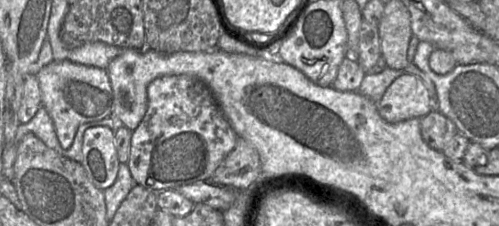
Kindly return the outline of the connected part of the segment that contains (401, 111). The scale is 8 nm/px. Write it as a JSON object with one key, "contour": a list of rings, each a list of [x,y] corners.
{"contour":[[[403,73],[386,89],[377,102],[378,113],[388,123],[423,118],[434,110],[433,99],[423,82]]]}

